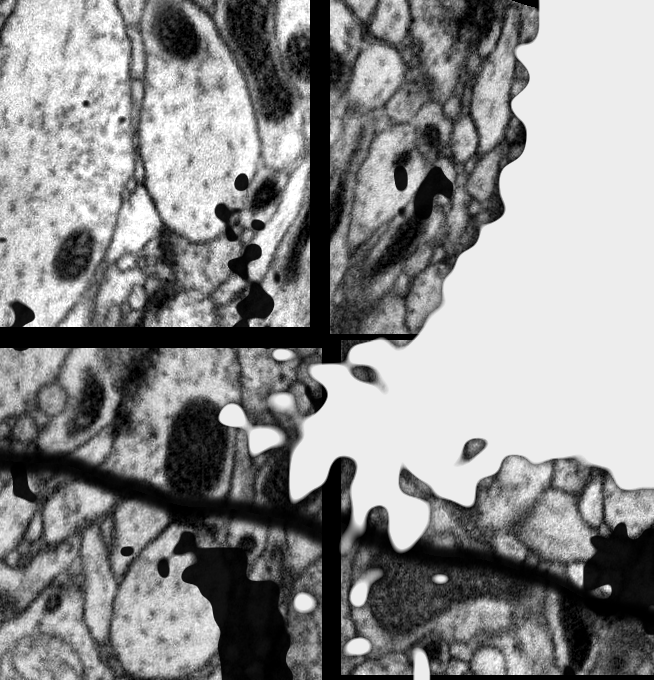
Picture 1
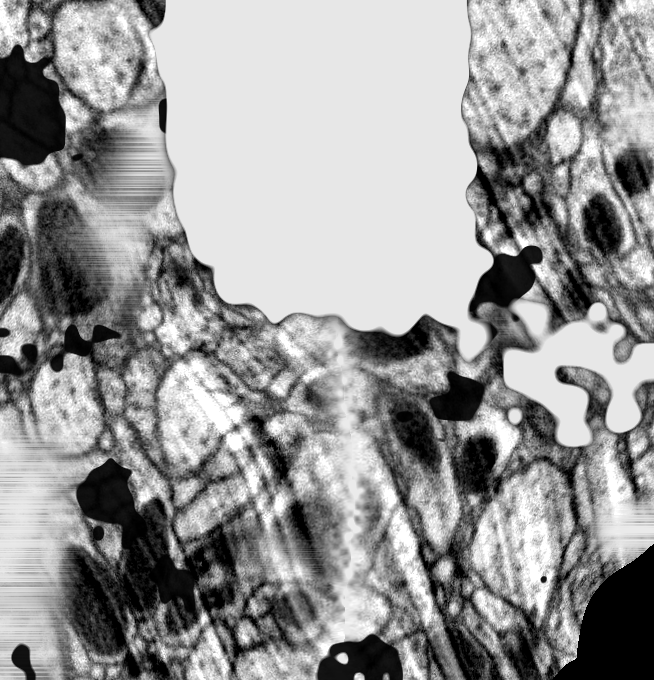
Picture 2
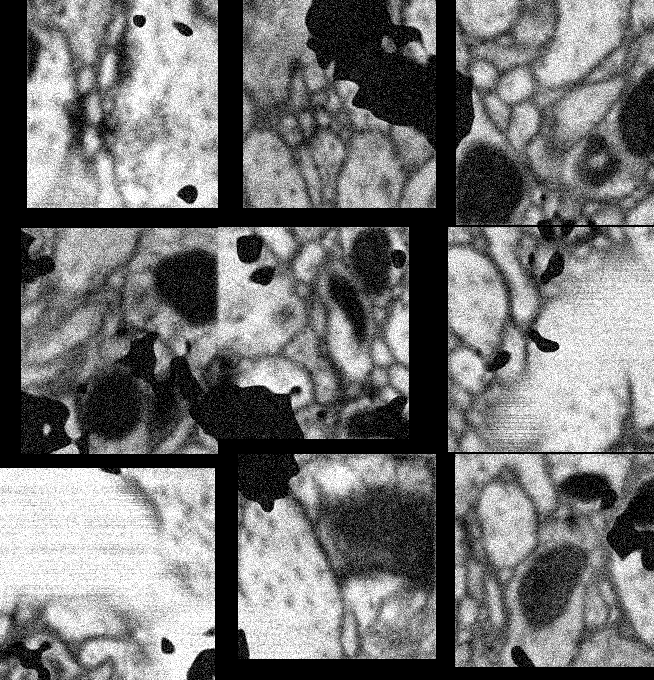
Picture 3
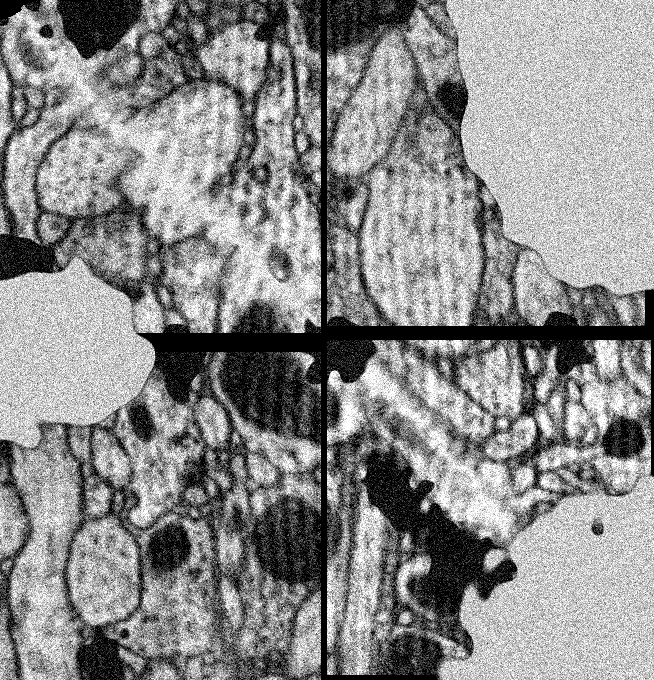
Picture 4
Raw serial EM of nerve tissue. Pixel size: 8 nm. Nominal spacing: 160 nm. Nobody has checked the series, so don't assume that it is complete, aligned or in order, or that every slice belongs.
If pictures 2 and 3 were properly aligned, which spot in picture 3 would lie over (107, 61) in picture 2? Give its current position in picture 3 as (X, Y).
(474, 310)

